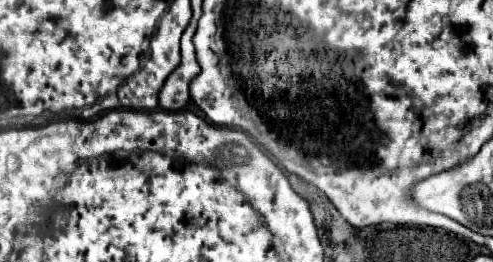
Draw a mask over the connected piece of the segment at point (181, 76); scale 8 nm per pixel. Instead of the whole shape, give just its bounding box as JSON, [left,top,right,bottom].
[158,16,200,110]

